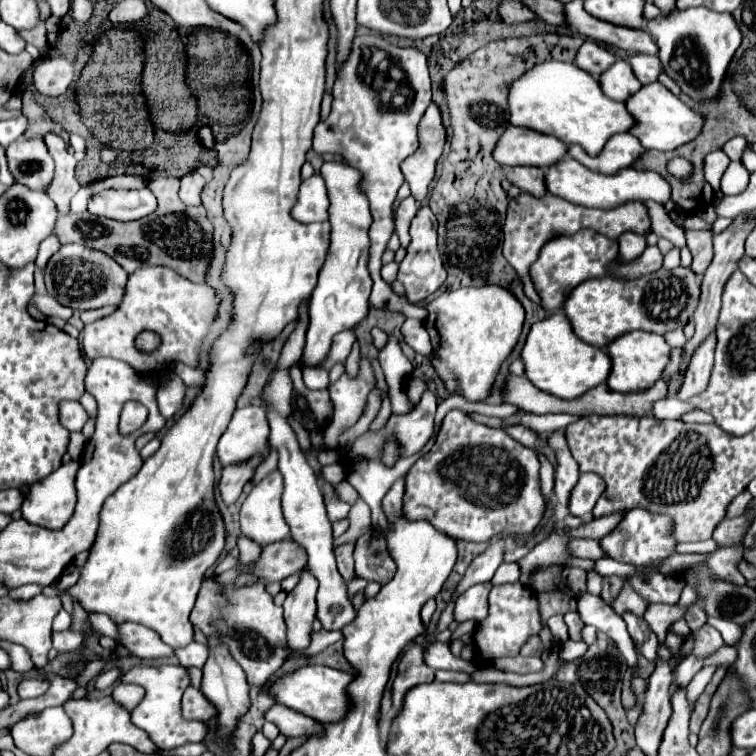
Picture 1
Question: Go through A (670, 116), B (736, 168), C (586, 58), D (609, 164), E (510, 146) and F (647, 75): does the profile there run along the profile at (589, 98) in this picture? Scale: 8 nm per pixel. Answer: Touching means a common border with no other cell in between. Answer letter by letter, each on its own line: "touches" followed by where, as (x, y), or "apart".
A: touches (632, 116)
B: apart
C: touches (585, 70)
D: touches (601, 149)
E: touches (541, 132)
F: apart

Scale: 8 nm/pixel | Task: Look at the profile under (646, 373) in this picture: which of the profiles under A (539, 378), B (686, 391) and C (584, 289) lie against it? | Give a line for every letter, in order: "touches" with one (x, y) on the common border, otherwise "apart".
A: touches (611, 363)
B: apart
C: touches (635, 330)

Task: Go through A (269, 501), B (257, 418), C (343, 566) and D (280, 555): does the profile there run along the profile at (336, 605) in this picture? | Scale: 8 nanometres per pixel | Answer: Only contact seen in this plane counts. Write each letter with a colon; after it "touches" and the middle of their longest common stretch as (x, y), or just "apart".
A: touches (281, 505)
B: touches (269, 427)
C: touches (336, 566)
D: touches (303, 548)

